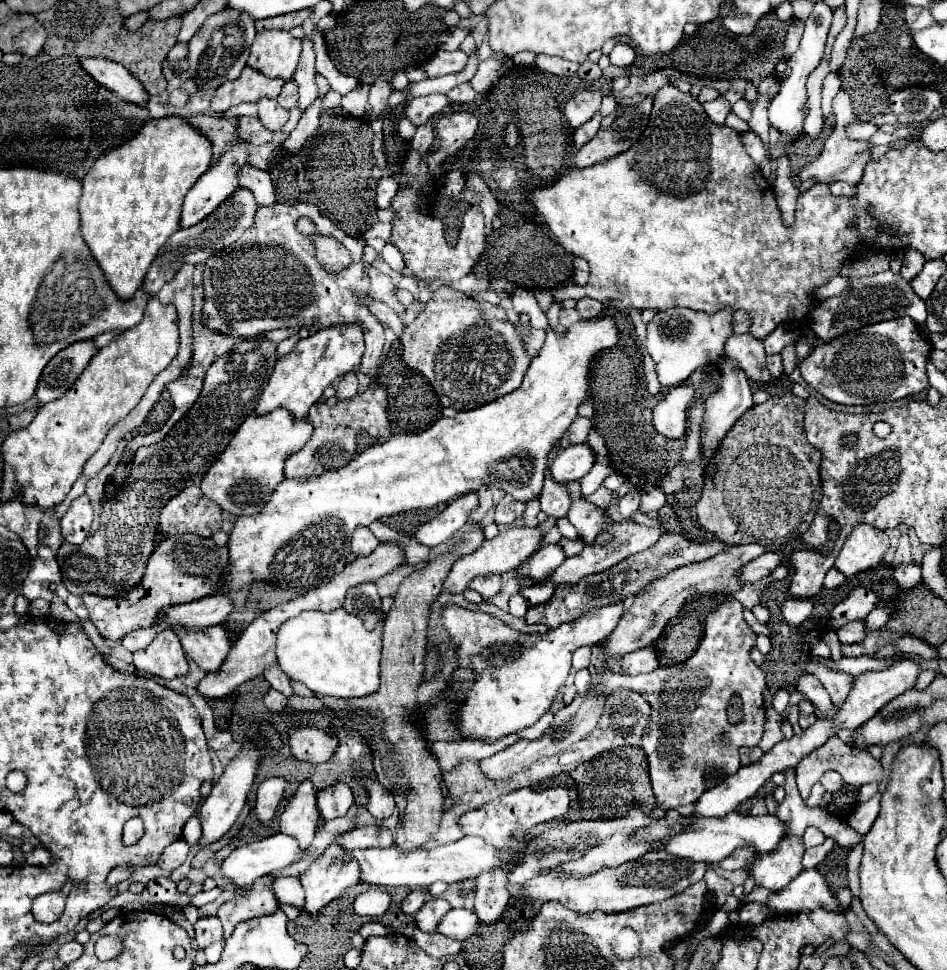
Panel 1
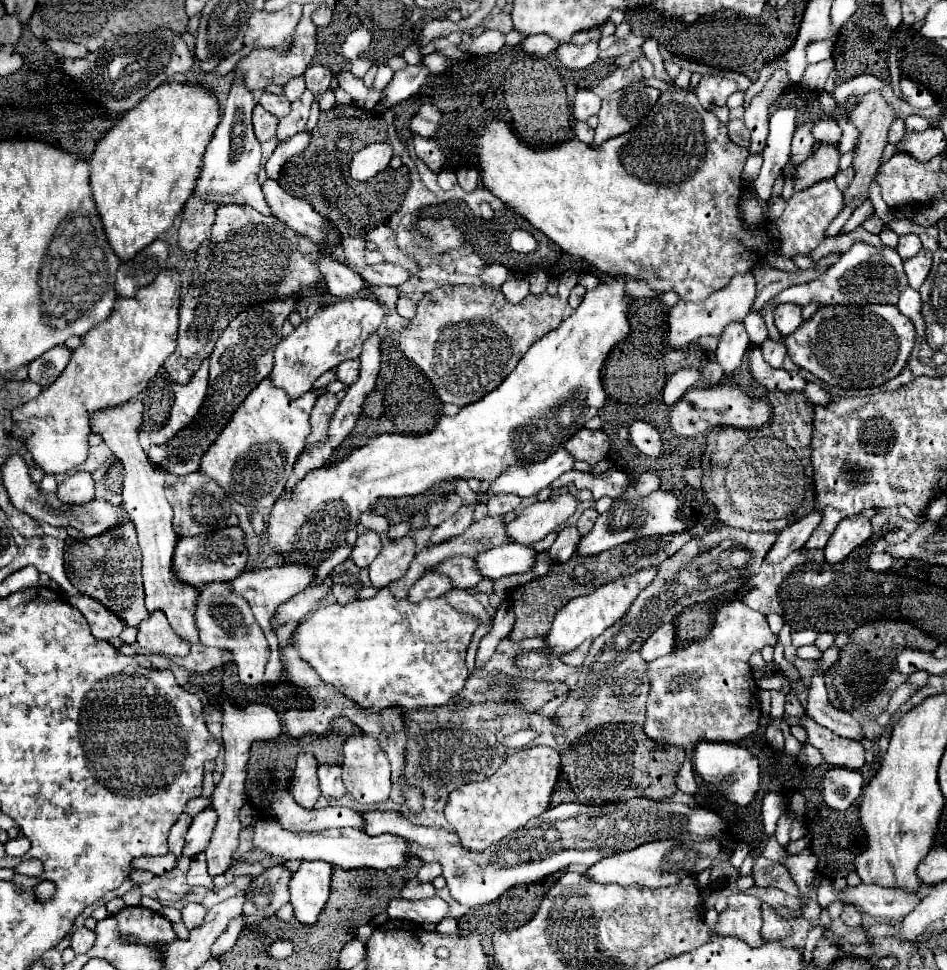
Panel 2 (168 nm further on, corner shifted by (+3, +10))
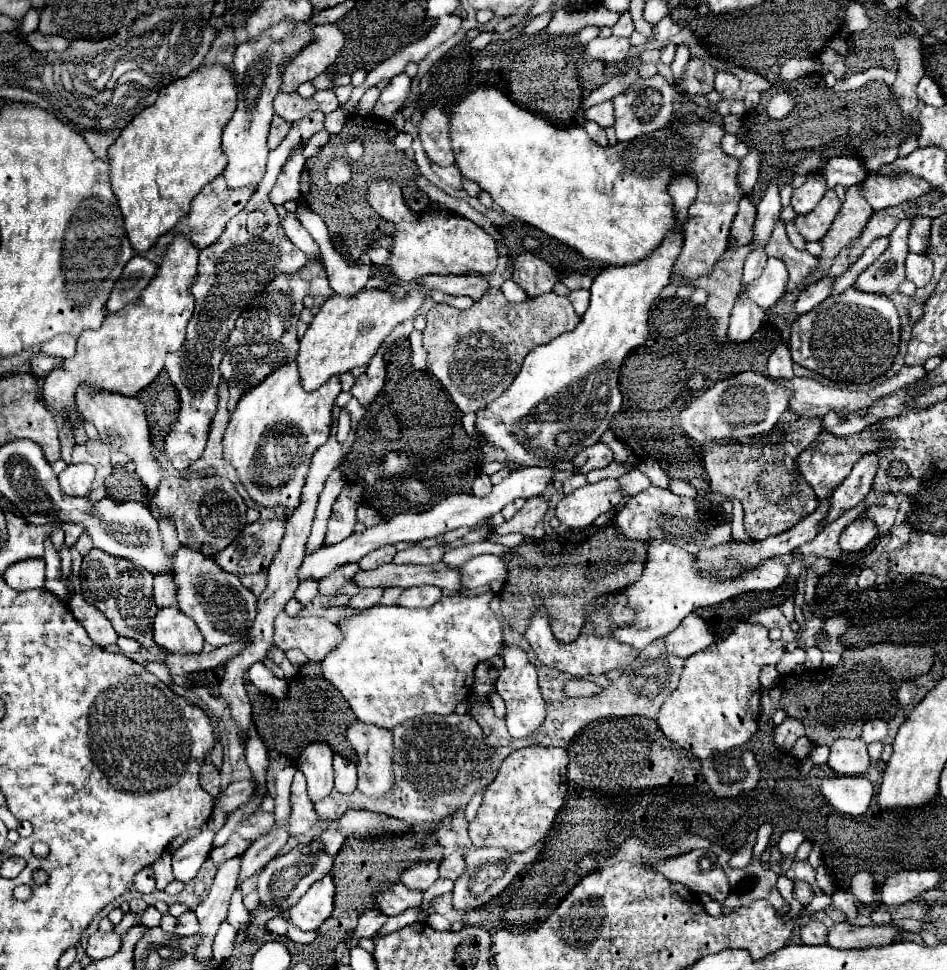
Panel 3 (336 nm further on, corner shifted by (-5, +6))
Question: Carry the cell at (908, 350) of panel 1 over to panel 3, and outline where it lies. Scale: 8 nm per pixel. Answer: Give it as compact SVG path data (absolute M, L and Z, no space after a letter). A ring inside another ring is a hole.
M848 288L838 296L828 296L818 308L814 308L814 312L802 316L802 320L794 320L790 326L792 360L804 368L824 374L834 382L872 382L884 376L896 360L900 346L900 324L902 320L888 296L866 294L858 292L856 288ZM836 326L840 326L842 332ZM832 356L838 356L840 366Z

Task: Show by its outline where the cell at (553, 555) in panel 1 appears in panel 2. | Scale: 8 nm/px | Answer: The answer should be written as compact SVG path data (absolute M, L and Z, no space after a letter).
M502 544L490 548L490 552L482 552L474 562L478 564L478 572L482 572L482 578L498 580L510 574L528 572L534 566L534 550L524 544Z

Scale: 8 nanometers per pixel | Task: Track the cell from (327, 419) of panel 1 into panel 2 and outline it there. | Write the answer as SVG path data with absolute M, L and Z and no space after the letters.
M326 392L326 394L322 394L318 398L318 402L316 402L314 410L312 410L312 432L310 432L308 440L306 440L306 446L326 442L326 430L328 430L328 424L332 420L332 414L334 414L338 402L340 400L330 392Z

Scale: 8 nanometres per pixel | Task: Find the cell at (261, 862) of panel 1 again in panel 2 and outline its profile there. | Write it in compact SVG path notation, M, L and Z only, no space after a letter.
M260 820L254 832L254 848L280 856L284 860L324 860L334 866L352 870L352 868L402 868L408 860L408 844L398 836L368 836L356 828L326 828L318 832L288 832L276 820Z

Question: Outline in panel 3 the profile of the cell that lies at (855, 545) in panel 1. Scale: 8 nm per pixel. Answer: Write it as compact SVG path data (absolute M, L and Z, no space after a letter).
M858 518L848 524L840 534L840 550L844 554L856 554L864 550L878 534L878 526L870 518Z

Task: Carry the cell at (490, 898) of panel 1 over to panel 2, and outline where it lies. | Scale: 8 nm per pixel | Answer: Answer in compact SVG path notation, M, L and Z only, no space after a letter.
M530 746L530 748L516 750L514 754L510 754L504 760L504 764L496 770L494 776L490 776L482 782L464 784L462 788L456 788L454 792L450 792L450 798L448 798L448 804L446 804L446 810L444 810L446 820L456 828L456 834L466 848L476 850L476 852L484 850L484 848L496 844L498 840L502 840L504 836L522 828L530 818L542 814L550 806L550 796L552 796L552 790L556 786L558 772L560 772L558 750L554 750L550 746Z

